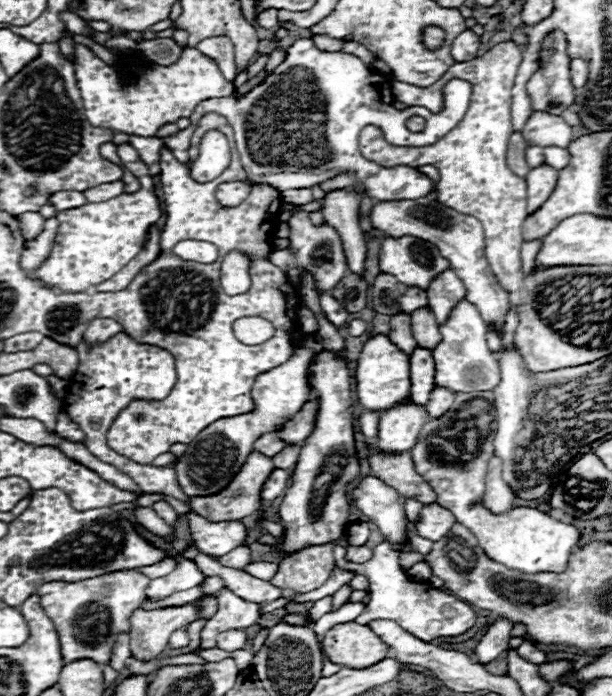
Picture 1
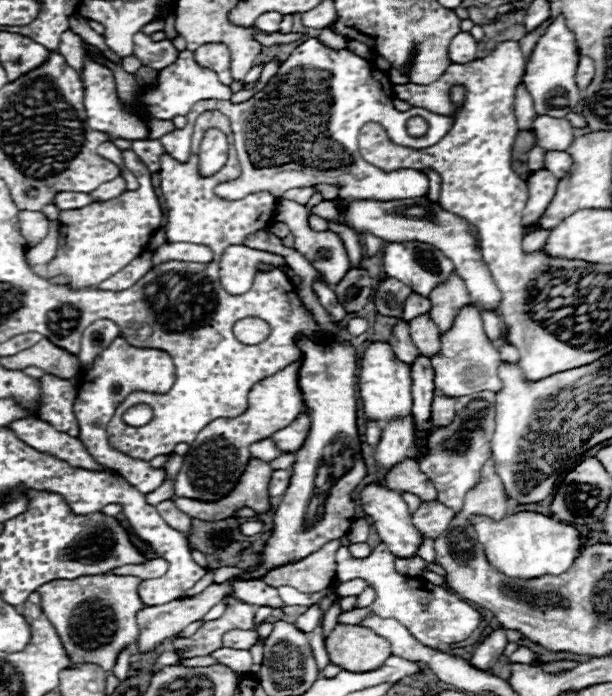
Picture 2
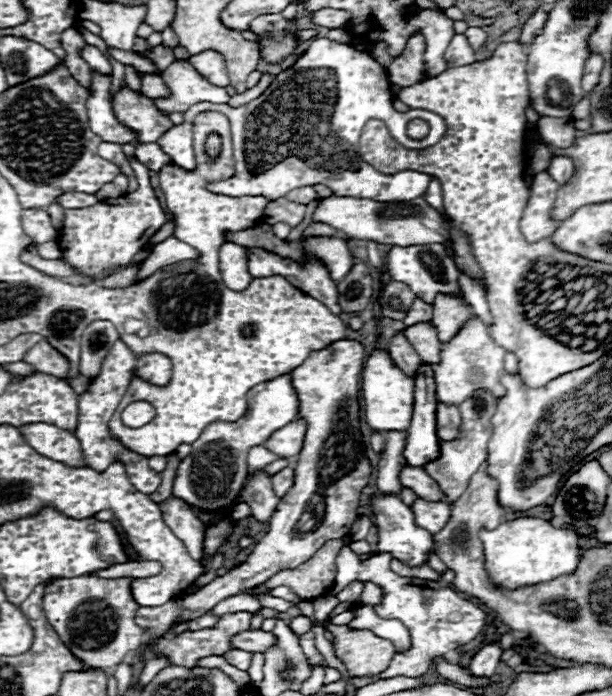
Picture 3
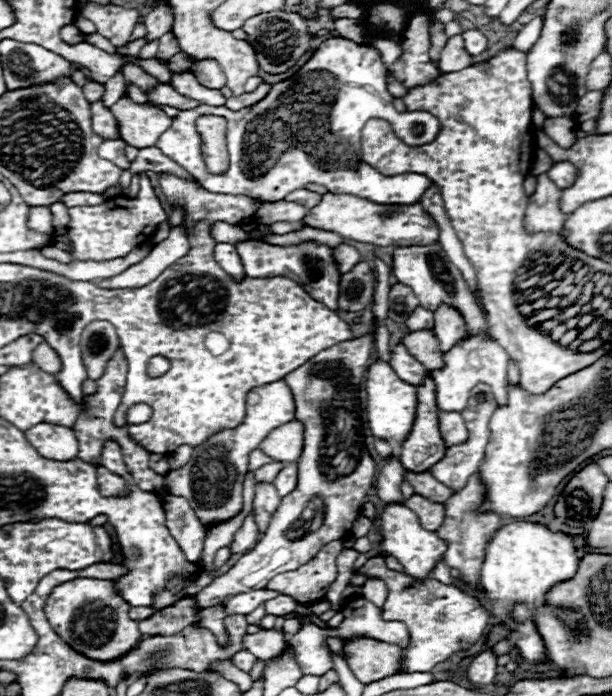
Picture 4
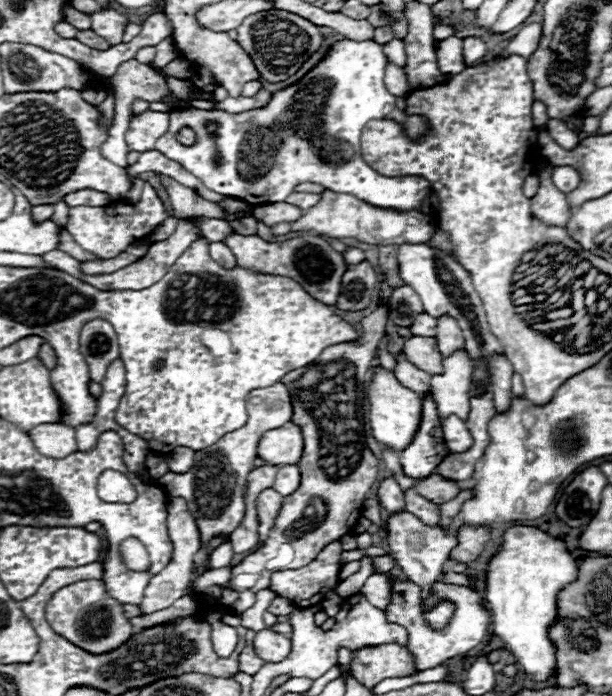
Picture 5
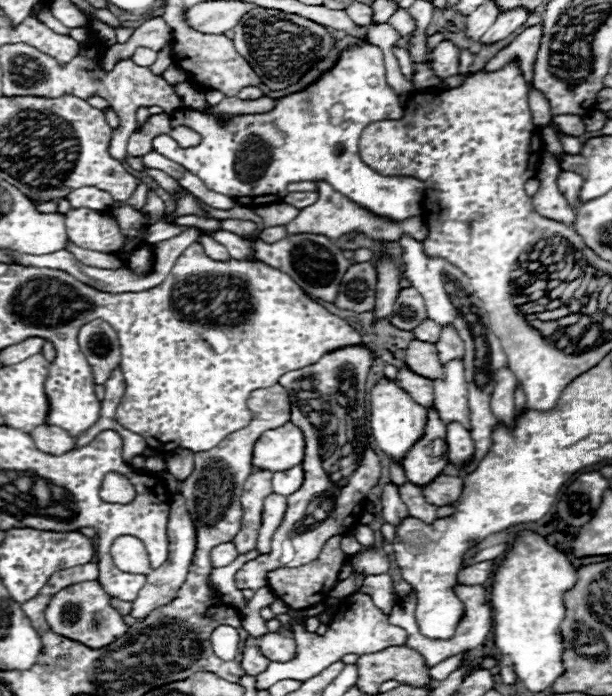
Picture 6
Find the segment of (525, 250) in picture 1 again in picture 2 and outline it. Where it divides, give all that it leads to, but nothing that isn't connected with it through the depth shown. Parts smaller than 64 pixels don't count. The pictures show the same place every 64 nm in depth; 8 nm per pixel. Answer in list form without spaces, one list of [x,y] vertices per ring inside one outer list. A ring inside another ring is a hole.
[[[534,230],[534,232],[526,234],[526,236],[524,236],[524,242],[522,242],[524,250],[526,250],[526,252],[534,252],[534,250],[542,248],[542,246],[546,244],[548,234],[550,234],[550,230]]]

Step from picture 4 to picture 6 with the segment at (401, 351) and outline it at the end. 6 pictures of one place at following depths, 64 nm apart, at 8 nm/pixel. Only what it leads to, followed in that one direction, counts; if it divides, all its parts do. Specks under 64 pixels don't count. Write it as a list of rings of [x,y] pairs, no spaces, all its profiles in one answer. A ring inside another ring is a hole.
[[[404,366],[404,368],[398,372],[398,386],[400,386],[402,390],[406,390],[406,392],[414,398],[414,402],[420,402],[426,410],[434,406],[432,380],[414,374],[412,370],[408,370],[408,366]]]

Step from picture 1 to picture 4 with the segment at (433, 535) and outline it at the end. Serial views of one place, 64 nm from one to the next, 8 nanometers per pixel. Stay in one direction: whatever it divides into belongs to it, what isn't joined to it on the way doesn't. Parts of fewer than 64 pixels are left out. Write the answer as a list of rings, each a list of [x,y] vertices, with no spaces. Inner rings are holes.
[[[414,494],[410,500],[406,500],[406,506],[418,516],[420,524],[426,526],[426,530],[438,530],[444,522],[444,504],[428,502],[426,498]]]

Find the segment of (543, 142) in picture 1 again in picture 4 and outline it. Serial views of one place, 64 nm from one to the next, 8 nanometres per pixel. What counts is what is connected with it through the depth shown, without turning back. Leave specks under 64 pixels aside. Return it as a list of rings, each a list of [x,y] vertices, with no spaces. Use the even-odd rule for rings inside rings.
[[[546,118],[542,130],[562,148],[570,148],[578,140],[578,128],[572,118]]]

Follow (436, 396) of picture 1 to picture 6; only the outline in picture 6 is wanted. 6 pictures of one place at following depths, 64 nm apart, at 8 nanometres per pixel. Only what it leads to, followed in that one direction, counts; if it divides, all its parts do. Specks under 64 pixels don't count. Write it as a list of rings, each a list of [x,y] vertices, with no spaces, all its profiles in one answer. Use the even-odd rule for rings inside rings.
[[[452,422],[446,426],[446,444],[448,444],[448,458],[456,470],[462,470],[466,462],[474,456],[474,440],[470,432],[458,424]]]

